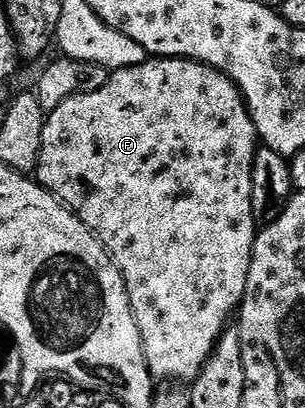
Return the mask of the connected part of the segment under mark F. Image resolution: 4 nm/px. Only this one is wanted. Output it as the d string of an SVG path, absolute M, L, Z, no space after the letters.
M149 57L141 65L111 71L105 85L101 85L97 93L69 97L69 101L57 105L57 109L50 111L44 118L37 182L50 195L54 195L64 207L68 207L93 232L123 275L133 309L133 317L141 333L148 371L155 381L172 379L175 382L172 384L187 385L196 379L203 366L206 365L208 357L215 352L220 337L227 330L233 316L243 303L257 234L257 224L253 213L251 170L259 142L260 138L255 131L253 117L249 113L247 102L243 100L237 84L228 75L223 75L217 69L206 67L205 64L192 59Z

